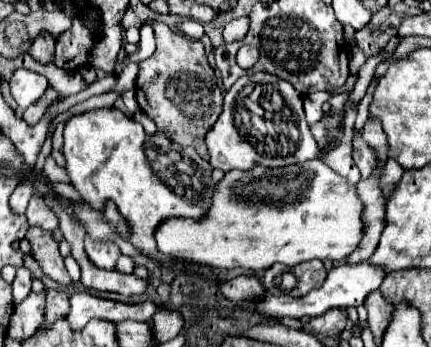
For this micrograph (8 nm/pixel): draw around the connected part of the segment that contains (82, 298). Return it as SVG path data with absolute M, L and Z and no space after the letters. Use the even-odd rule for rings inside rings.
M72 293L70 295L70 311L68 311L68 323L74 331L80 331L86 327L92 319L102 321L122 321L122 319L134 319L134 321L150 321L158 307L150 301L140 305L126 305L116 303L108 299L98 299L90 293Z

